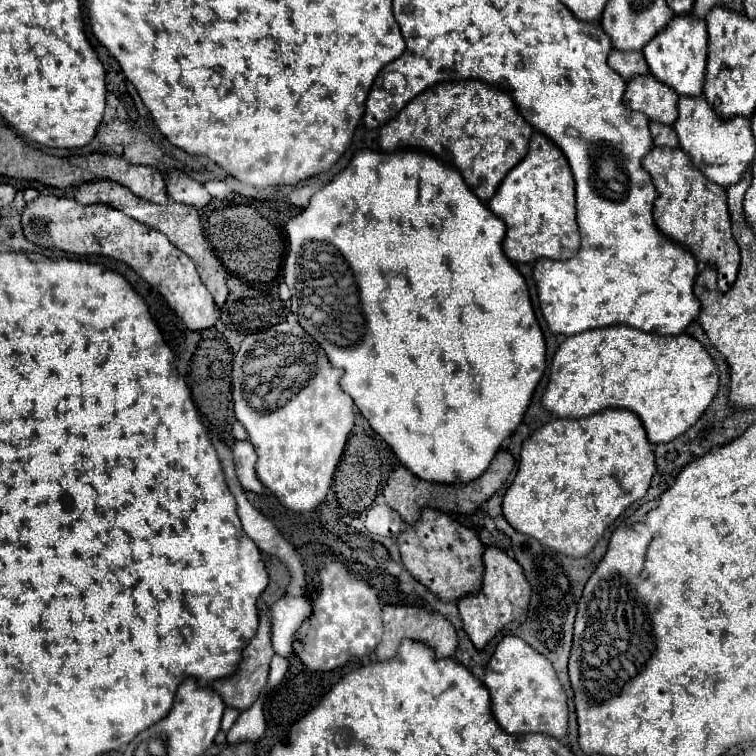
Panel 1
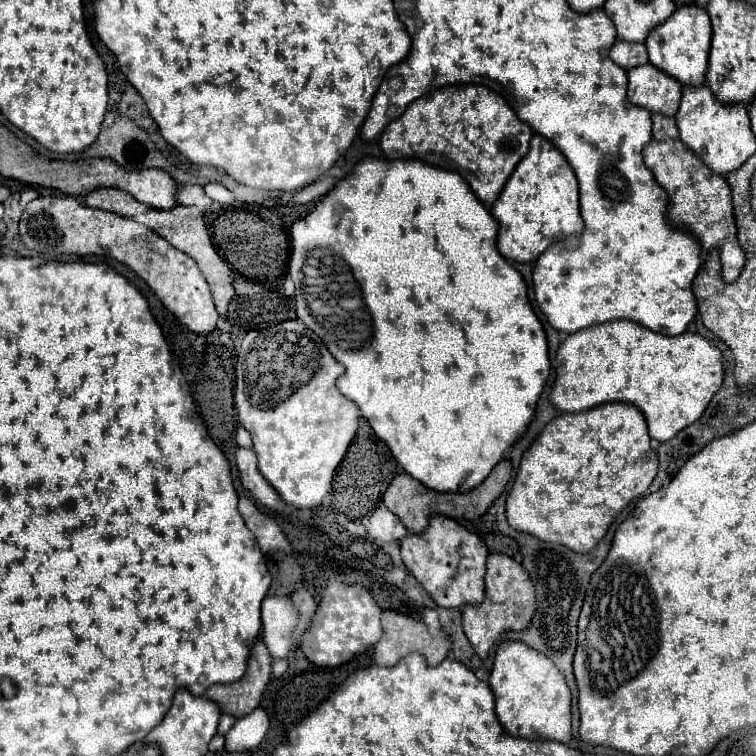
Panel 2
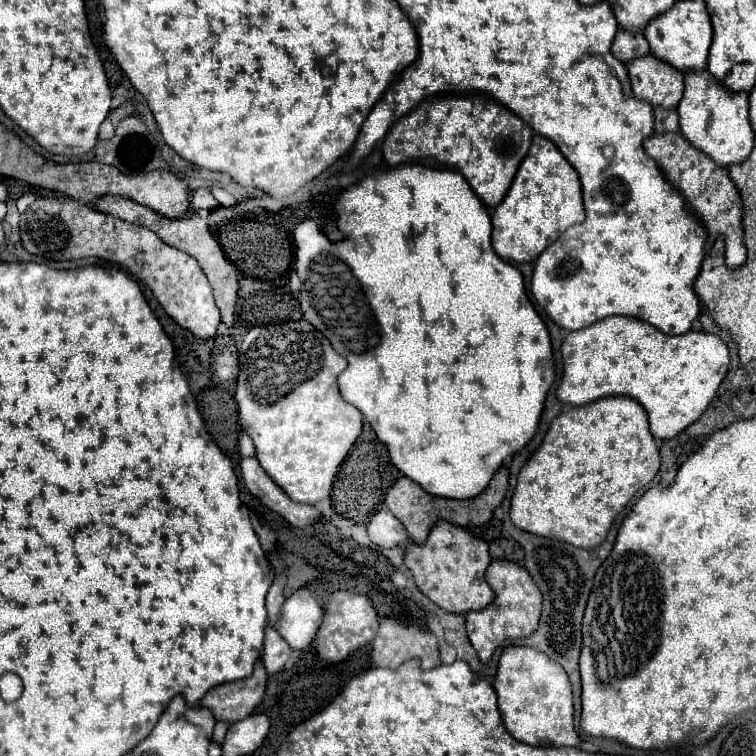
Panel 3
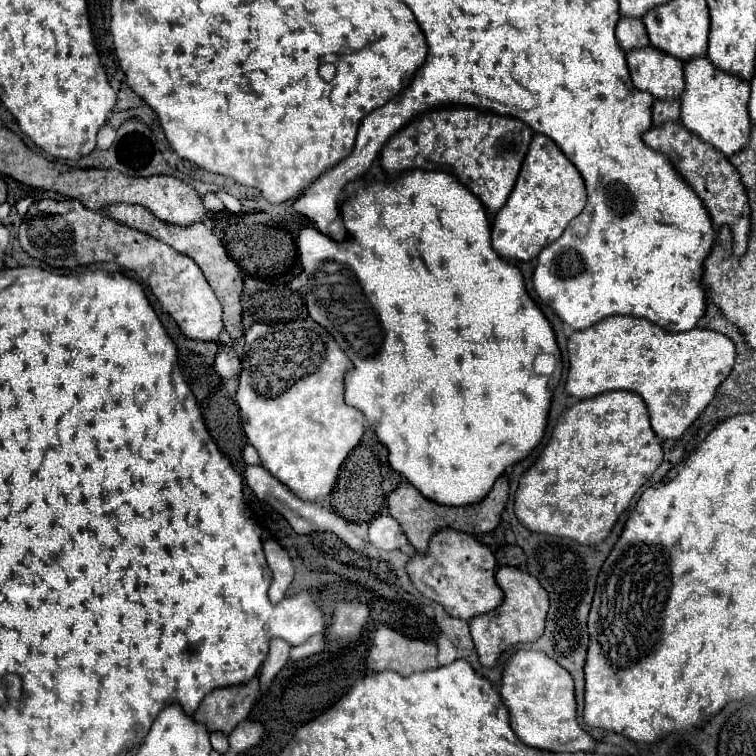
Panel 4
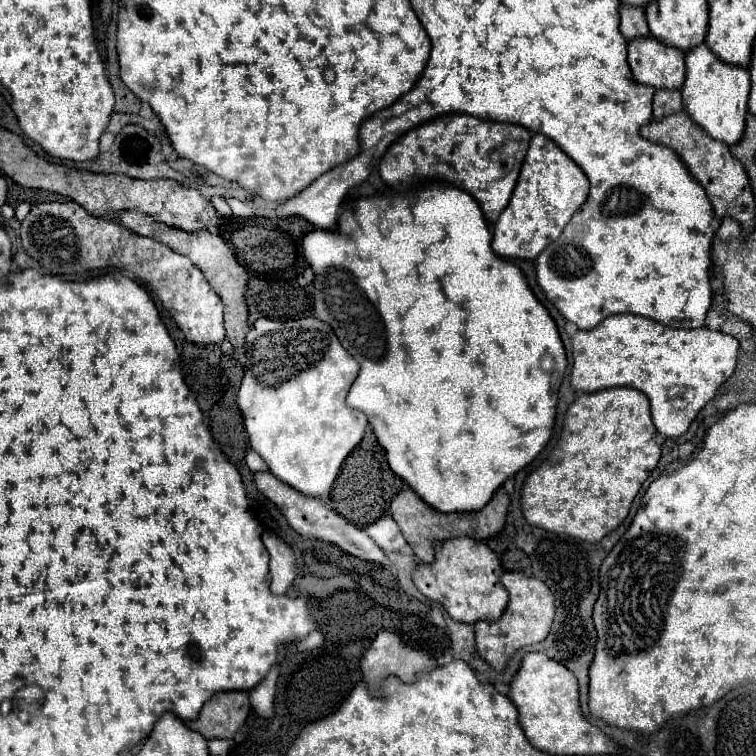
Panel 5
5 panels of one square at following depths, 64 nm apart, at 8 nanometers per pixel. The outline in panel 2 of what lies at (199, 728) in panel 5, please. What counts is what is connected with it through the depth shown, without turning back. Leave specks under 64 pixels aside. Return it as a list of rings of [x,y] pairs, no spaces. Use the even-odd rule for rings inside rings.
[[[262,640],[252,648],[252,656],[248,660],[248,672],[232,684],[214,684],[206,690],[204,698],[216,702],[222,714],[230,714],[234,718],[242,718],[250,714],[262,700],[262,692],[270,680],[272,662],[270,654]]]

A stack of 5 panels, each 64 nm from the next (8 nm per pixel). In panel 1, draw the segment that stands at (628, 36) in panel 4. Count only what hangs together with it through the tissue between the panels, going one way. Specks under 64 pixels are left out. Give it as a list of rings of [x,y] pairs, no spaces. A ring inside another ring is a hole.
[[[612,48],[610,56],[608,56],[608,64],[612,68],[616,68],[616,72],[628,82],[634,74],[644,74],[648,70],[648,64],[644,60],[644,54],[642,52],[636,52],[636,50],[630,50],[630,52],[624,52],[624,50],[618,50],[618,48]]]

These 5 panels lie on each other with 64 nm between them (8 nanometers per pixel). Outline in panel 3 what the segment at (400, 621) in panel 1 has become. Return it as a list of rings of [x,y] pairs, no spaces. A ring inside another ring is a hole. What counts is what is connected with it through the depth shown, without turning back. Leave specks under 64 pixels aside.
[[[384,618],[372,642],[372,664],[394,670],[414,658],[420,660],[424,670],[440,666],[436,636],[394,618]]]

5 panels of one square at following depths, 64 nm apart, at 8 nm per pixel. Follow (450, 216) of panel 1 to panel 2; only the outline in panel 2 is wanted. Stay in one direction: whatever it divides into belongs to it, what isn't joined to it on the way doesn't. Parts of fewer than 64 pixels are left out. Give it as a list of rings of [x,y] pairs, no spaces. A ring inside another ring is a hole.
[[[366,158],[346,180],[324,196],[306,218],[298,220],[290,234],[294,248],[290,256],[290,276],[296,282],[296,314],[324,340],[334,358],[346,366],[346,372],[336,380],[338,390],[360,408],[362,416],[376,436],[388,444],[390,454],[404,472],[420,480],[426,488],[436,492],[468,492],[468,488],[476,488],[476,484],[480,484],[480,480],[484,480],[484,476],[502,460],[504,452],[528,430],[538,398],[550,376],[544,328],[528,302],[524,278],[516,268],[508,266],[496,250],[496,220],[492,214],[456,172],[410,160],[382,162]]]

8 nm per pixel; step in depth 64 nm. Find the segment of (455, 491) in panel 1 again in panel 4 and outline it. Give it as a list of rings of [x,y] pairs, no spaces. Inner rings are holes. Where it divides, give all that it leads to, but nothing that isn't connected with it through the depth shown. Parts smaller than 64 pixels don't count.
[[[502,476],[494,488],[490,490],[490,494],[480,502],[480,504],[474,504],[474,506],[460,506],[460,508],[452,508],[452,506],[440,506],[436,502],[430,502],[428,498],[424,498],[412,484],[408,482],[402,482],[390,496],[388,496],[388,510],[390,510],[390,516],[394,520],[398,520],[398,524],[402,526],[408,542],[414,546],[414,550],[418,554],[426,554],[428,550],[428,542],[430,538],[442,530],[442,528],[452,528],[452,530],[458,530],[458,532],[466,532],[466,534],[474,534],[474,536],[480,536],[480,534],[486,534],[486,532],[492,532],[498,522],[500,522],[500,516],[504,512],[504,506],[508,502],[508,480],[506,476]]]

